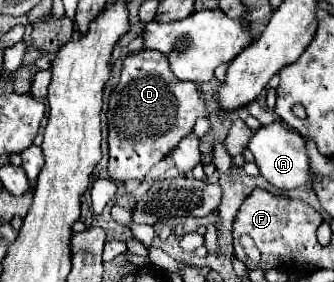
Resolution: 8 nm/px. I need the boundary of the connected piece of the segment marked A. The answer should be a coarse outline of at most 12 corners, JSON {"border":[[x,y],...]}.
{"border":[[260,127],[248,149],[278,189],[312,185],[300,133]]}

